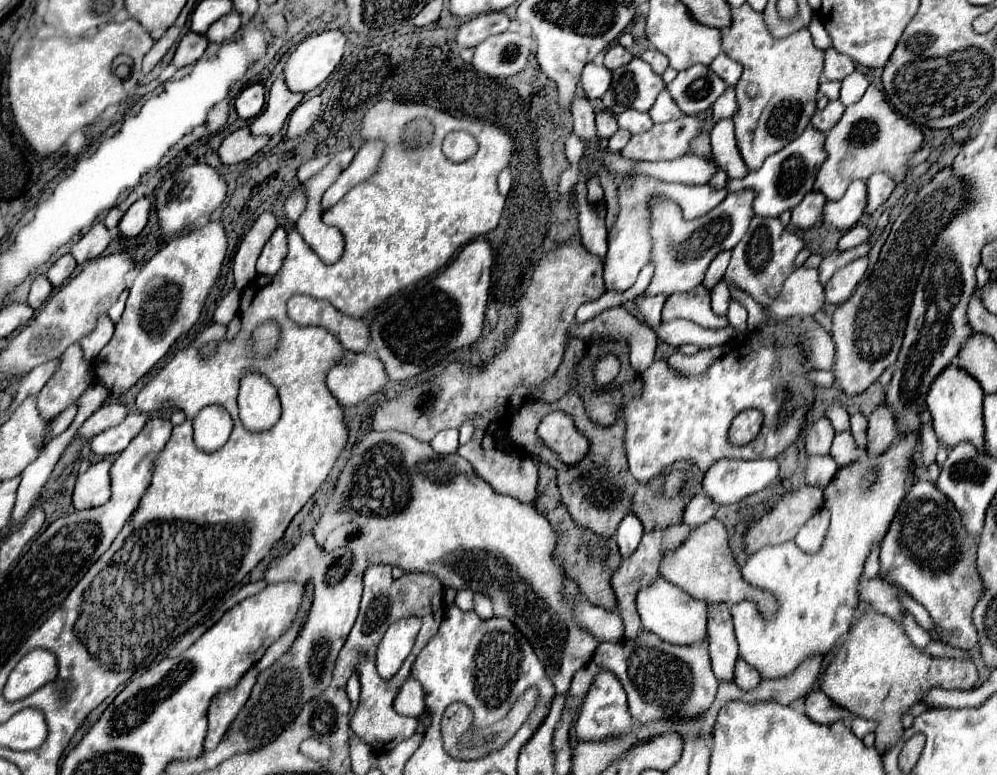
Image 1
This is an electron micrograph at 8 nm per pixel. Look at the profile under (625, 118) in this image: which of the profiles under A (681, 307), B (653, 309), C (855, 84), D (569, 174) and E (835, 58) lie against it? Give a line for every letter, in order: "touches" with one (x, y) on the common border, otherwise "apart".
A: apart
B: apart
C: apart
D: apart
E: apart

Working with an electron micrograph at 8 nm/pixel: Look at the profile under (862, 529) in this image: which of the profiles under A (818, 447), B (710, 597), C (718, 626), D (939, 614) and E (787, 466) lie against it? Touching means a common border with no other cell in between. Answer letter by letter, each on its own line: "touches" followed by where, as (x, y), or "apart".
A: apart
B: touches (754, 601)
C: touches (734, 632)
D: touches (895, 513)
E: apart

